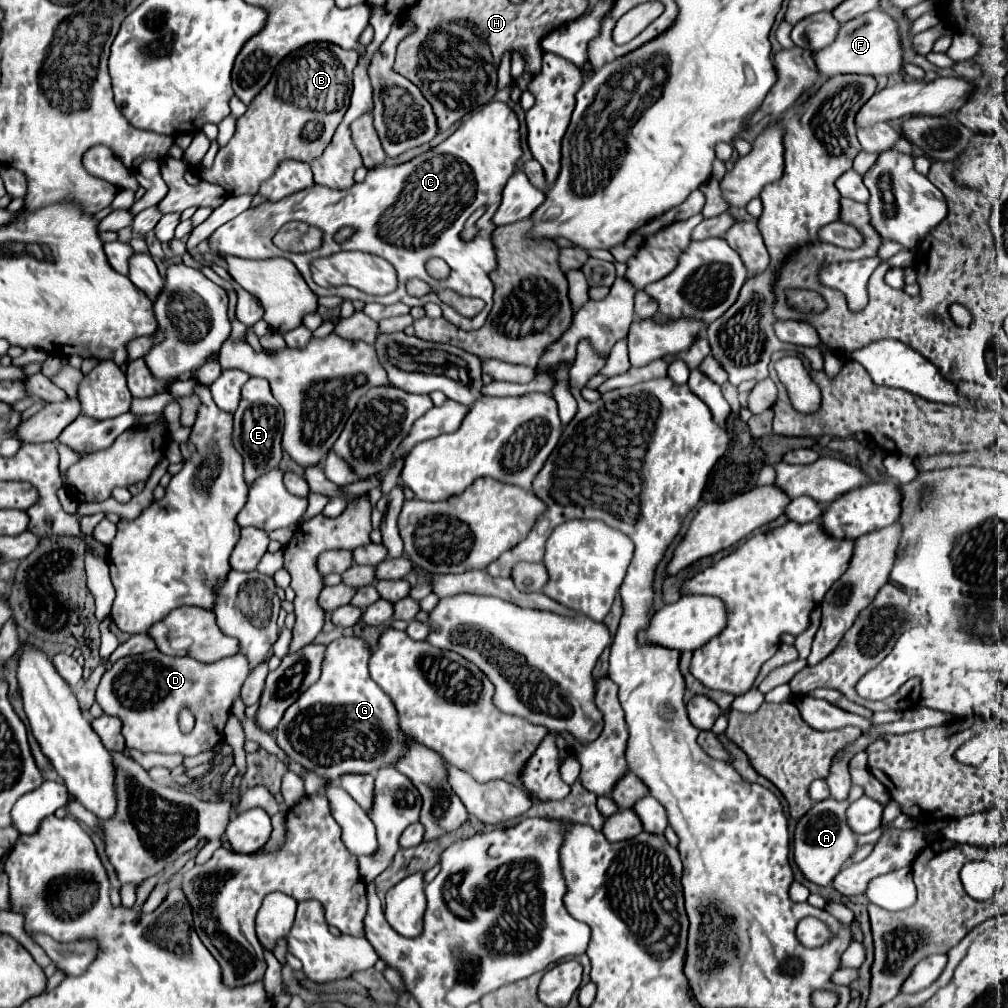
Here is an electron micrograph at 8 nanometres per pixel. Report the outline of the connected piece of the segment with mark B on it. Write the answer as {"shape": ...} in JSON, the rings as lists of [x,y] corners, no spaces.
{"shape":[[[326,42],[304,46],[302,50],[288,54],[274,70],[270,82],[250,102],[246,114],[238,118],[236,134],[218,150],[212,168],[204,168],[202,164],[194,166],[200,180],[218,184],[232,196],[254,196],[282,160],[292,158],[312,162],[318,158],[330,144],[334,130],[350,106],[352,70],[356,64],[358,54]]]}

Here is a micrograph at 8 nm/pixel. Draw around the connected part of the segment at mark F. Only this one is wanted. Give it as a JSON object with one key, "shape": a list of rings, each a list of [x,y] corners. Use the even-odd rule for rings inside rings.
{"shape":[[[884,10],[866,12],[842,24],[836,40],[824,50],[816,52],[814,60],[818,62],[818,72],[824,78],[830,78],[834,74],[868,74],[876,78],[882,74],[888,76],[888,74],[902,72],[904,70],[904,48],[900,42],[898,24]]]}

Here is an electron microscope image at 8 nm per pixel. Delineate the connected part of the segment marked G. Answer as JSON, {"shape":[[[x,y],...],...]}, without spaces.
{"shape":[[[338,638],[328,644],[322,676],[312,684],[282,716],[276,728],[276,742],[288,754],[290,760],[302,764],[306,770],[316,772],[322,778],[340,778],[346,772],[374,774],[380,766],[390,766],[398,754],[402,754],[402,730],[398,726],[396,708],[392,700],[380,690],[380,686],[368,674],[370,650],[360,638]]]}

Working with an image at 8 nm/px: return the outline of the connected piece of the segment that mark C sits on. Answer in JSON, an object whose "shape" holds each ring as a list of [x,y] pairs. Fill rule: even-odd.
{"shape":[[[490,102],[480,112],[462,122],[462,126],[448,140],[412,158],[410,162],[398,166],[378,166],[374,170],[369,170],[364,182],[356,182],[348,190],[330,190],[324,186],[312,186],[294,192],[278,202],[262,202],[258,206],[250,206],[230,222],[222,224],[208,238],[208,244],[210,250],[218,252],[220,256],[238,256],[248,260],[286,258],[298,268],[298,272],[304,276],[306,284],[316,296],[340,296],[346,300],[364,300],[378,304],[404,302],[408,306],[426,306],[428,302],[436,302],[442,308],[444,318],[450,320],[454,326],[462,330],[478,330],[484,326],[494,302],[492,300],[494,286],[488,276],[496,266],[494,246],[490,242],[494,224],[490,222],[490,218],[500,202],[502,188],[514,174],[520,156],[522,148],[520,148],[516,114],[504,102]],[[482,206],[486,208],[486,212],[476,222],[478,234],[470,242],[462,242],[458,234],[466,218]],[[290,220],[300,220],[306,222],[308,226],[322,230],[322,246],[318,250],[304,254],[278,250],[272,244],[272,236],[284,222]],[[340,228],[354,228],[354,234],[344,242],[336,242],[334,234]],[[342,250],[370,252],[388,260],[398,274],[398,288],[386,296],[370,296],[350,286],[318,288],[310,278],[310,262],[314,258],[330,256]],[[430,258],[442,258],[450,266],[448,278],[436,280],[426,272],[424,266]],[[410,278],[420,278],[434,288],[438,286],[450,288],[460,296],[482,298],[486,306],[478,316],[466,318],[452,306],[440,302],[434,292],[422,298],[408,296],[404,284]]]}

